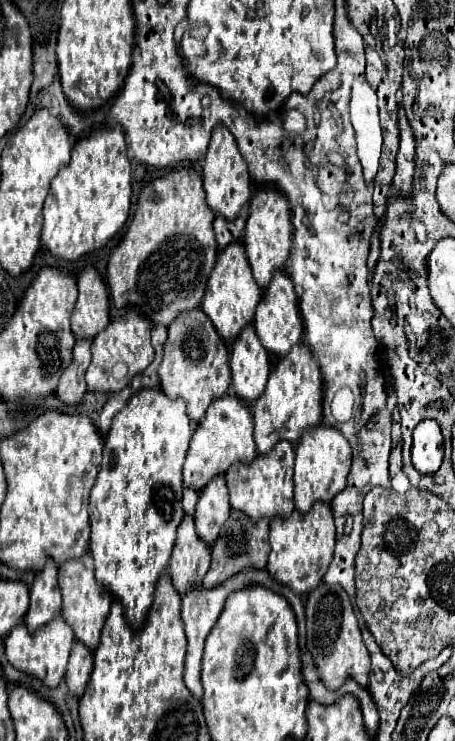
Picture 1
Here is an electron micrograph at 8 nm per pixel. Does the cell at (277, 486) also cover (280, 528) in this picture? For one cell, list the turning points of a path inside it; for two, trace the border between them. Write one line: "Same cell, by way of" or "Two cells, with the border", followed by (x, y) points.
Two cells, with the border (270, 519), (278, 517), (287, 519), (294, 511), (296, 511)

